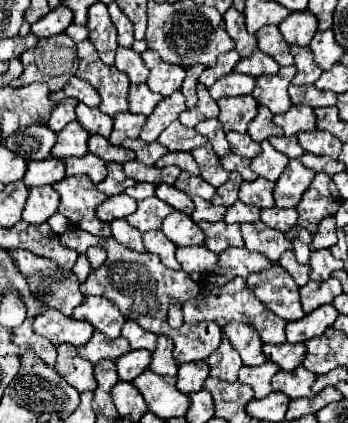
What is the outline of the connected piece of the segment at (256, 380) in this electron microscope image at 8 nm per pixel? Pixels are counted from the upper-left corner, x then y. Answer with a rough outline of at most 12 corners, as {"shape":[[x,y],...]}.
{"shape":[[271,361],[241,367],[239,381],[255,391],[255,399],[271,393],[271,377],[279,367]]}

